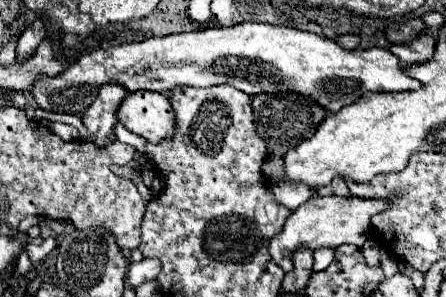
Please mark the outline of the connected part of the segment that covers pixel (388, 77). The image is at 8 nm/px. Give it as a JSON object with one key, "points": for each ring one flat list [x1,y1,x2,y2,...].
{"points":[[244,21,232,27,148,37,94,49,84,53,62,75,36,79,30,93,44,111,76,115,82,113,82,107,92,105,100,85,114,81,130,93,140,89,168,93,178,85,212,87,220,83,228,83,246,95,292,91,316,101,328,115,354,103,368,91,408,91,422,87,420,81,402,73,398,57,388,49,348,51,336,41,310,31]]}

